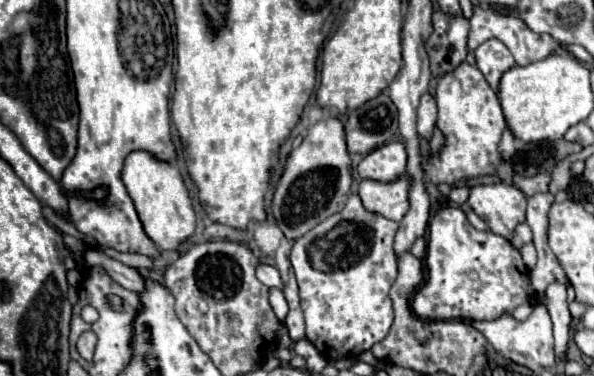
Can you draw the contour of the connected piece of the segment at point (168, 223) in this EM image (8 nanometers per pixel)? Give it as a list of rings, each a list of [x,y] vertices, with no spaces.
[[[132,152],[126,156],[122,180],[130,198],[134,200],[140,222],[144,224],[146,234],[160,250],[176,250],[186,238],[196,230],[196,214],[192,200],[182,182],[182,176],[174,164],[160,162],[148,152]]]

